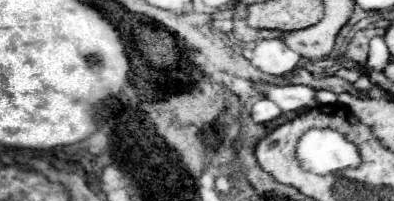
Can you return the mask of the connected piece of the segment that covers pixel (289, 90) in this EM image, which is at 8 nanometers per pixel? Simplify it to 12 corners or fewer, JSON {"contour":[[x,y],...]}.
{"contour":[[253,82],[283,112],[319,106],[313,88]]}

